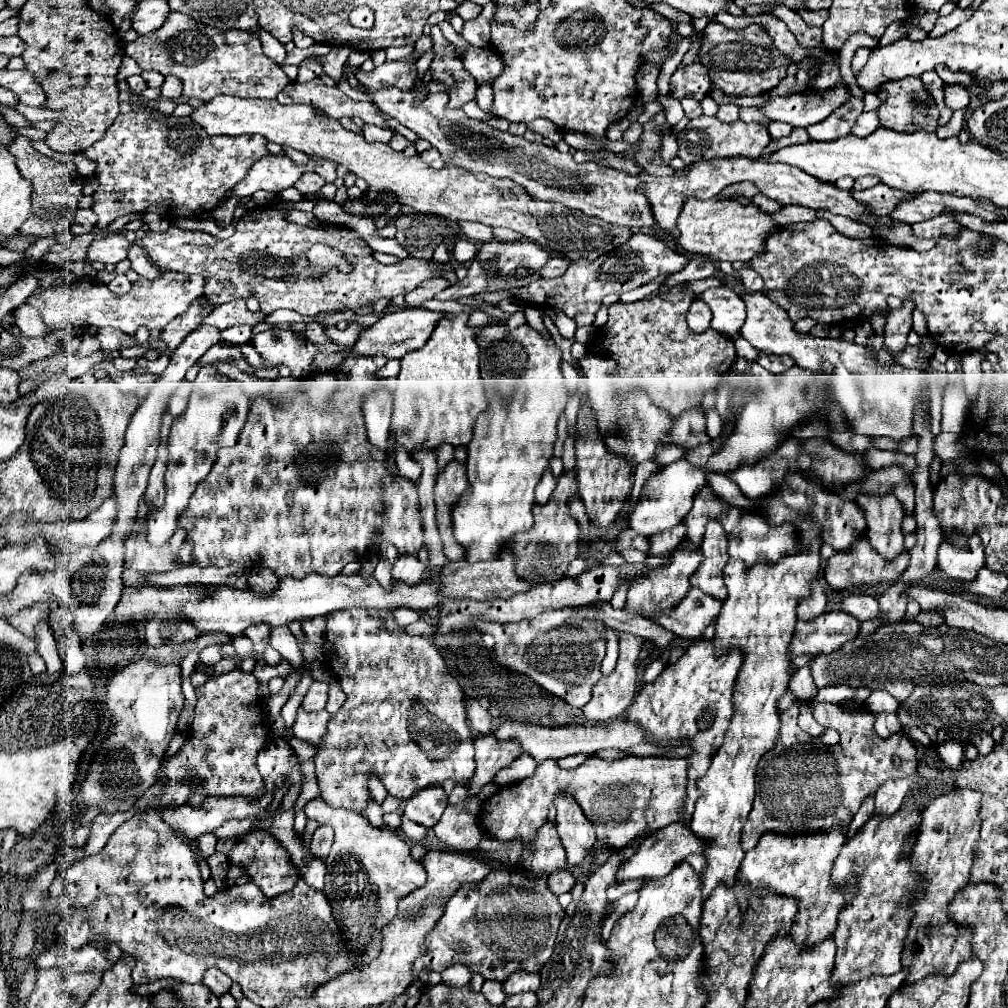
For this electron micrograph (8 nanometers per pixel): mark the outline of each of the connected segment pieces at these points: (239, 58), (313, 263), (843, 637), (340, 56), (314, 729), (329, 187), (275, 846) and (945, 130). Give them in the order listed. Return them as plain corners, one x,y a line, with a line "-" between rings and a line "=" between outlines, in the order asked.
171,11
159,31
139,37
139,45
125,45
125,55
133,57
141,69
153,69
161,75
173,75
183,83
183,95
209,101
217,95
275,99
289,85
283,69
271,61
255,35
249,31
217,31
199,27
189,17
=
318,243
313,245
309,249
307,257
309,257
309,264
311,266
310,275
315,277
315,279
325,275
331,267
335,267
335,269
343,273
349,273
352,269
338,249
325,244
=
843,611
823,613
809,623
799,621
789,647
791,657
801,653
831,653
845,641
855,639
859,635
859,627
861,621
=
339,45
339,47
333,47
331,53
323,55
321,57
321,67
323,67
323,73
333,77
335,81
339,81
343,77
343,65
347,61
351,53
351,47
349,45
=
299,709
297,721
293,725
293,735
303,739
303,741
313,743
315,747
319,747
323,737
327,735
327,719
329,719
327,711
305,713
303,709
=
327,183
327,185
321,187
321,191
305,195
305,199
307,199
307,201
323,201
323,199
333,201
333,199
335,199
335,191
337,191
337,187
335,187
333,183
=
253,831
251,835
245,835
243,841
231,849
229,861
233,865
243,867
245,873
263,889
263,893
267,897
275,897
275,895
291,891
295,887
297,879
301,879
299,873
297,873
297,869
295,869
295,865
291,863
291,857
287,853
287,849
269,831
=
959,109
953,112
952,118
945,126
939,126
937,128
937,135
939,138
949,138
958,135
959,131
963,129
964,115
967,109

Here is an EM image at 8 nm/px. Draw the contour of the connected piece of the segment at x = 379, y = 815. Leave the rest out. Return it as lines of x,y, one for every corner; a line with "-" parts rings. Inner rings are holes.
371,801
369,803
369,807
365,809
365,813
363,813
375,827
383,827
385,823
383,823
383,809
381,809
381,805
377,805
375,801

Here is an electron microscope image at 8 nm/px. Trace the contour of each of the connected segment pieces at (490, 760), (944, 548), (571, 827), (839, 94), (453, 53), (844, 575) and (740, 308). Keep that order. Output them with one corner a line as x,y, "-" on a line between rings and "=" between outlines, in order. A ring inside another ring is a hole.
477,735
473,737
473,747
475,747
475,761
477,769
473,775
473,783
469,787
469,795
473,797
467,805
469,813
479,813
479,801
475,799
477,791
489,783
495,773
503,767
507,767
513,759
521,755
517,743
499,743
495,737
489,735
=
977,535
969,537
969,547
967,549
959,549
947,541
943,541
937,549
937,567
935,567
935,577
943,579
943,581
955,581
955,579
963,579
963,581
971,581
975,579
977,571
985,565
985,557
983,557
983,547
981,547
981,539
977,539
=
559,795
555,807
557,807
557,833
567,851
567,861
571,867
581,867
595,847
597,841
595,829
585,819
583,811
573,799
565,799
563,795
=
841,83
829,89
823,97
811,93
807,97
791,95
791,97
767,99
761,111
773,121
785,121
791,127
809,127
813,123
823,121
833,109
845,103
847,97
849,97
849,89
845,83
=
439,25
431,27
431,37
433,37
433,61
431,61
431,81
433,83
443,83
449,93
449,107
459,109
467,101
475,99
475,89
477,83
471,77
469,71
465,71
461,55
463,49
457,51
453,43
449,43
443,35
=
867,537
857,539
857,543
853,543
853,547
849,547
849,551
837,551
825,567
825,579
833,589
849,589
849,587
861,587
861,585
887,585
887,583
895,583
899,579
899,575
907,569
909,565
909,553
905,555
897,555
897,559
893,559
893,563
885,563
885,559
881,559
881,555
877,555
877,551
873,551
871,543
=
711,287
701,295
695,295
695,299
703,301
711,309
711,329
729,337
739,333
745,321
745,305
731,287

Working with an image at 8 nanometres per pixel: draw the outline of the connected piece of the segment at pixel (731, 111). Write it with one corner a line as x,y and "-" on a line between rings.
721,105
719,111
717,111
717,117
725,123
733,123
739,119
739,113
737,113
737,105

